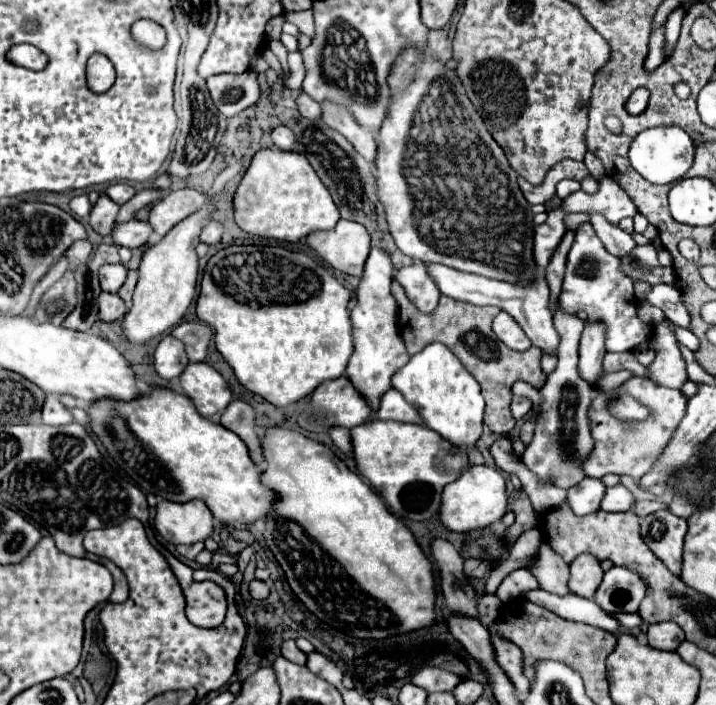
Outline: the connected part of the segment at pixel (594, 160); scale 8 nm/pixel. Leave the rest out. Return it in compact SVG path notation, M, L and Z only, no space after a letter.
M587 151L587 153L585 153L585 161L583 161L583 163L585 163L585 167L591 171L591 175L593 175L597 181L605 175L603 163L601 163L601 161L599 161L599 157L595 157L591 151Z

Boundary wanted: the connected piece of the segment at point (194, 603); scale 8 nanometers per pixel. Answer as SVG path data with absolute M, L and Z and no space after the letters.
M161 549L165 559L169 561L173 573L177 575L185 599L187 599L187 619L191 619L199 627L217 627L227 611L223 589L213 581L193 581L193 569L173 557L167 549Z

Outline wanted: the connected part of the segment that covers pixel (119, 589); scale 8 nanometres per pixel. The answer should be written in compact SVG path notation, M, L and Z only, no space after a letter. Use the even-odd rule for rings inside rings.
M105 559L105 567L111 571L113 581L115 581L115 587L113 587L113 593L109 595L109 601L119 601L119 603L125 601L127 595L129 595L129 589L127 589L127 579L125 579L123 571L115 563L111 563L107 559Z

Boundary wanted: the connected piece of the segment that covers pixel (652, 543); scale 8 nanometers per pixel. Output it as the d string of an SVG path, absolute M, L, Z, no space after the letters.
M667 509L641 519L641 537L645 545L667 565L673 575L681 573L681 549L685 533L687 521L669 513Z

